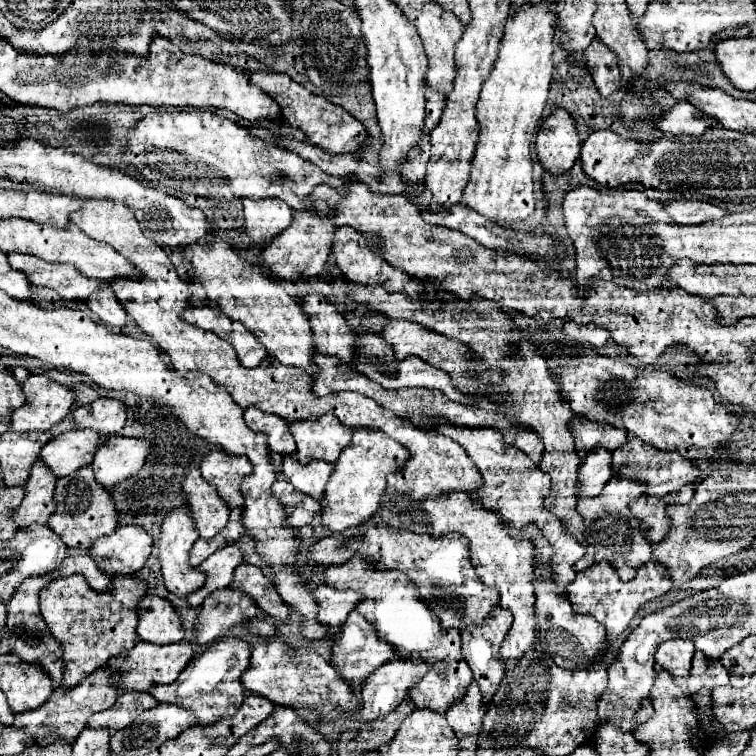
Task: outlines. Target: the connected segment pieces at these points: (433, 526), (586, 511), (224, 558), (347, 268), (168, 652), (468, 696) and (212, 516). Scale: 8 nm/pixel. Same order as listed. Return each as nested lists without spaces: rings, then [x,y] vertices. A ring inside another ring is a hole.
[[[448,493],[446,497],[424,499],[424,505],[384,505],[384,519],[388,525],[394,525],[394,515],[402,513],[402,529],[412,533],[428,535],[446,535],[460,533],[470,539],[470,559],[478,569],[478,577],[486,585],[494,585],[500,593],[500,607],[508,609],[514,617],[514,623],[502,643],[502,657],[510,661],[506,669],[512,669],[516,661],[534,647],[536,639],[536,619],[534,619],[534,565],[532,553],[534,545],[516,541],[508,535],[508,529],[502,525],[502,519],[486,511],[478,501],[472,501],[466,493]]]
[[[612,477],[606,487],[602,489],[600,495],[590,497],[590,499],[580,499],[576,505],[576,511],[582,515],[584,519],[584,539],[586,543],[594,549],[596,559],[608,559],[610,565],[616,569],[618,577],[628,583],[632,581],[632,577],[636,575],[636,571],[644,565],[642,561],[638,561],[634,557],[634,535],[640,535],[636,531],[638,521],[634,521],[634,517],[630,515],[630,501],[638,499],[640,495],[644,495],[642,485],[638,485],[636,481],[628,479],[628,477]]]
[[[228,545],[226,549],[220,549],[218,553],[214,553],[212,557],[208,557],[202,565],[200,571],[206,573],[206,583],[196,589],[194,593],[188,595],[188,605],[190,607],[200,607],[202,601],[214,593],[216,589],[224,589],[230,585],[232,581],[232,573],[238,565],[242,565],[242,553],[236,545]]]
[[[340,227],[340,229],[336,229],[332,255],[334,255],[340,271],[352,281],[358,281],[358,283],[386,283],[388,291],[404,291],[412,299],[422,295],[422,287],[412,277],[408,277],[408,273],[402,273],[400,269],[394,269],[382,257],[382,241],[378,241],[378,235],[368,235],[368,233],[356,231],[352,227]]]
[[[140,641],[128,653],[122,653],[122,655],[110,659],[108,661],[108,667],[110,669],[112,669],[112,665],[114,667],[122,667],[124,669],[122,681],[132,681],[132,685],[128,685],[128,687],[126,685],[120,685],[122,689],[130,689],[130,691],[150,691],[156,685],[168,685],[168,683],[172,683],[178,677],[178,673],[188,665],[188,661],[192,659],[192,655],[194,655],[194,647],[188,641],[168,643],[168,645],[154,645],[154,643]]]
[[[472,681],[466,693],[450,705],[444,713],[448,725],[454,729],[462,747],[476,749],[476,737],[482,731],[482,717],[486,707],[482,707],[482,695],[478,691],[478,683]]]
[[[192,469],[192,473],[184,477],[182,489],[200,537],[210,539],[218,535],[222,527],[226,527],[230,509],[226,507],[226,501],[218,495],[214,485],[210,485],[202,477],[200,469]]]

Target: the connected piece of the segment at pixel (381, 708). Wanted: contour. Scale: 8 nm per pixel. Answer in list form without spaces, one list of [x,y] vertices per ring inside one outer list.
[[[392,659],[380,665],[362,685],[362,711],[360,711],[362,719],[374,721],[394,711],[406,699],[410,685],[414,685],[418,677],[424,677],[424,673],[426,673],[426,665],[418,659]]]

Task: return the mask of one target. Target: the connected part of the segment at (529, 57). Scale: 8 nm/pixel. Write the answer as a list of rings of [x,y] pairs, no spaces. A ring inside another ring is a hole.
[[[528,1],[516,17],[508,17],[498,59],[482,85],[476,105],[480,139],[470,163],[470,181],[464,187],[462,201],[488,219],[522,221],[534,213],[534,161],[530,147],[550,91],[554,27],[556,13],[540,1]]]

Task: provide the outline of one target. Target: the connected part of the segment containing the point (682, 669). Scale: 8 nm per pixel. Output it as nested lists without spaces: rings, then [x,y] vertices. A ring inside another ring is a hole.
[[[670,639],[658,645],[656,665],[668,669],[672,675],[688,675],[694,657],[694,643],[690,639]]]

